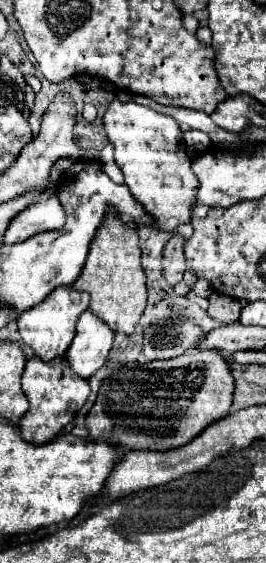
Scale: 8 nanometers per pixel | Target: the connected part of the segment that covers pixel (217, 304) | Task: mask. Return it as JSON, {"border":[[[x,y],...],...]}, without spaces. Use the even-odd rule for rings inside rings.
{"border":[[[211,293],[209,295],[209,317],[224,325],[229,325],[237,321],[239,317],[239,311],[241,311],[241,305],[237,299],[231,299],[223,293]]]}

